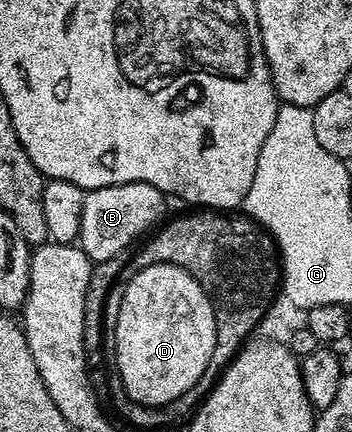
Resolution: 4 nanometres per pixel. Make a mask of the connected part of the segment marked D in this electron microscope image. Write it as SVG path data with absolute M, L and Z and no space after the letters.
M152 263L152 267L137 269L129 274L123 291L123 302L116 315L113 368L123 381L124 391L138 405L167 405L184 391L196 387L196 379L204 375L204 367L208 367L208 359L212 359L212 351L216 347L216 331L219 325L213 315L213 305L204 287L183 267L172 263Z

